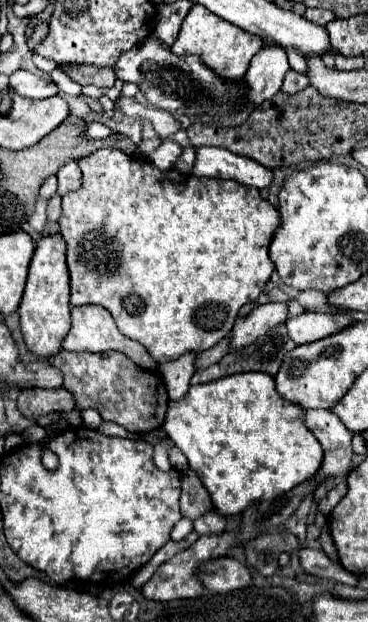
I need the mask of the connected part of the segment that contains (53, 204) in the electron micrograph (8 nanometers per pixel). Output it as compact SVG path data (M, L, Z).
M60 196L48 200L48 224L56 224L60 218Z

